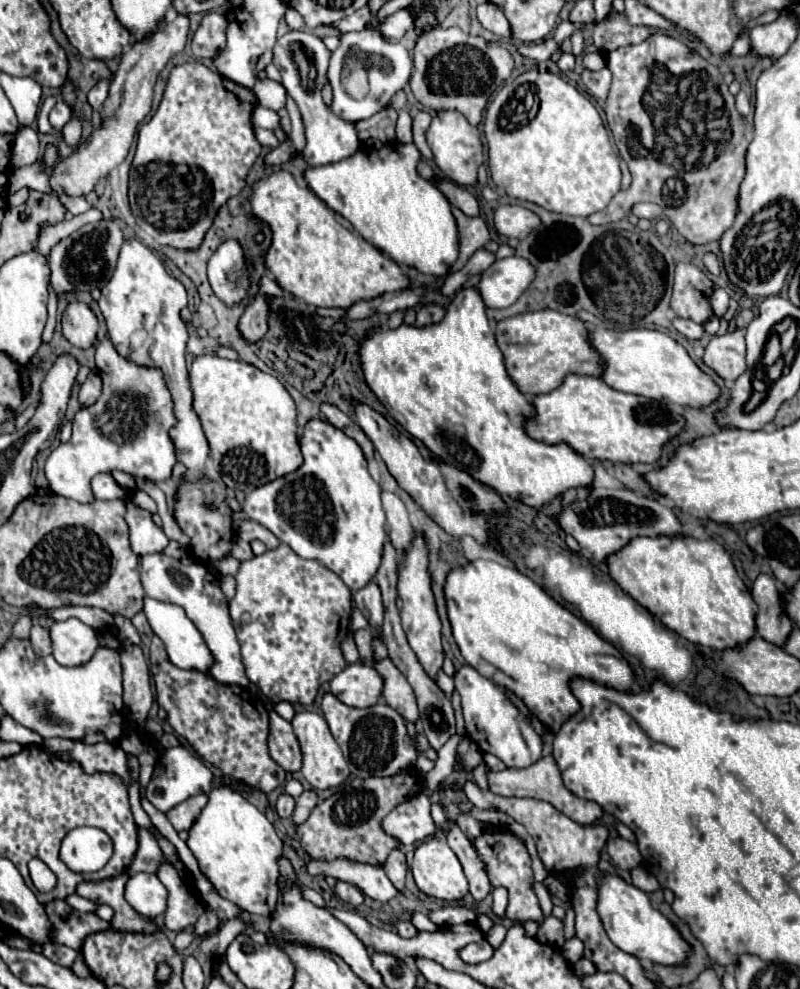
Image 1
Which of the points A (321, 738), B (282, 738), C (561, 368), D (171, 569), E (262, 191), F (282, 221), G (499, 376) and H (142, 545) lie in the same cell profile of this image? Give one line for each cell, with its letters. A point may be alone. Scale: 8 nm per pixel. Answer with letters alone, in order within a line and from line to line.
A
B
C
D
E F
G
H

